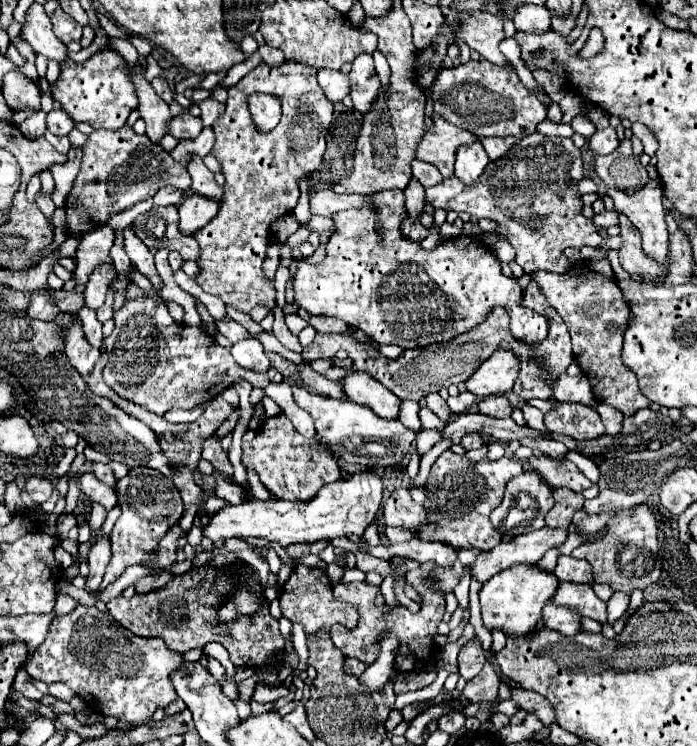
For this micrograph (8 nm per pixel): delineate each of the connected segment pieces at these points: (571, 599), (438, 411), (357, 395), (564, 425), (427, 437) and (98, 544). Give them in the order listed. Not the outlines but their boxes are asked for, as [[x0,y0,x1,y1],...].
[[550,580,606,622],[426,394,452,422],[344,372,402,420],[544,402,604,442],[416,430,442,456],[86,536,110,594]]

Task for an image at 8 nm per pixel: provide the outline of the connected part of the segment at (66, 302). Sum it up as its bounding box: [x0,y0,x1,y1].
[50,290,84,312]

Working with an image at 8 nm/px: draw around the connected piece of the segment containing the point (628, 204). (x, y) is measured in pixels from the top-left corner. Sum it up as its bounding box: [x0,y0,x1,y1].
[604,178,668,266]

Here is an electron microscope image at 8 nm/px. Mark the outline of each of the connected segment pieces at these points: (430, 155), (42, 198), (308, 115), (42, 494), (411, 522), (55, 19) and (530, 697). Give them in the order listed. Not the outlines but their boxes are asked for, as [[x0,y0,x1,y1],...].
[[416,114,478,178],[36,190,56,218],[194,62,334,312],[26,476,54,504],[382,488,430,536],[50,8,82,44],[512,688,554,726]]

